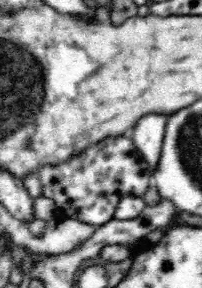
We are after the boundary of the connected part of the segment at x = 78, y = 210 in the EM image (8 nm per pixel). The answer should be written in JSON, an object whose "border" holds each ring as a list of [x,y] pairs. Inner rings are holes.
{"border":[[[128,134],[89,147],[77,157],[69,158],[61,167],[41,166],[35,172],[42,183],[42,195],[56,204],[57,217],[77,219],[96,227],[114,218],[115,207],[121,197],[139,197],[152,185],[147,162],[141,158]]]}

